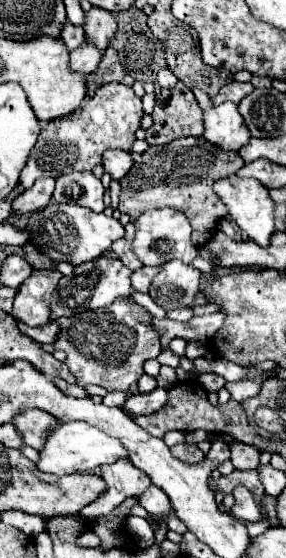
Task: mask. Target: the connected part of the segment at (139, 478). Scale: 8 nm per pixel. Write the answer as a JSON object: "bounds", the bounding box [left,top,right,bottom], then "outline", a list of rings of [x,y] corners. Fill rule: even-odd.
{"bounds":[81,458,151,520],"outline":[[[127,458],[105,464],[101,468],[101,476],[107,482],[107,492],[81,512],[85,520],[95,520],[111,514],[111,510],[115,510],[115,506],[119,506],[125,498],[137,498],[151,484],[147,474],[137,470]]]}

